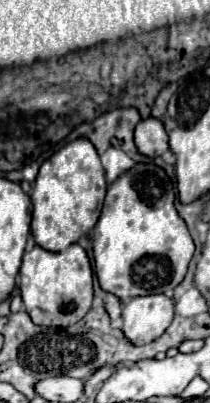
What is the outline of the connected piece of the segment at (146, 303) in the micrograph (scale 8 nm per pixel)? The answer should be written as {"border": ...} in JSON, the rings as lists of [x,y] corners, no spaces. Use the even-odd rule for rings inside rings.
{"border":[[[166,295],[134,297],[124,303],[124,335],[134,345],[146,345],[158,339],[172,323],[174,303]]]}

